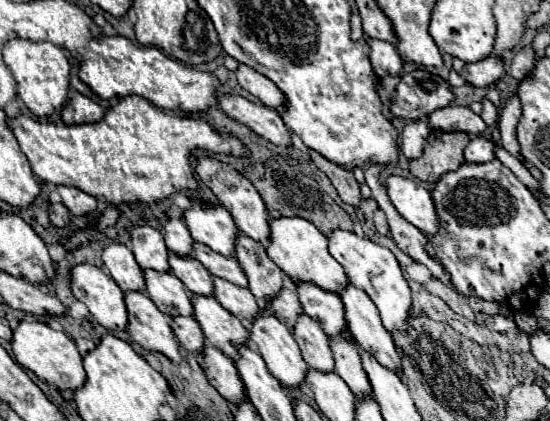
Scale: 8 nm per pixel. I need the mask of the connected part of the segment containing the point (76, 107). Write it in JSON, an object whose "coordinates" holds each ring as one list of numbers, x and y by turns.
{"coordinates":[[74,93,66,107,62,109,62,121,66,125,82,125,82,123,96,123,104,117,104,109,94,103,92,99,80,95,80,93]]}

